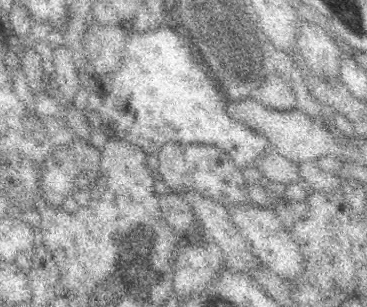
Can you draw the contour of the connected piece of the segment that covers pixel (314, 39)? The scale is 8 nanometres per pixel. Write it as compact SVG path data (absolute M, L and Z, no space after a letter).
M312 21L300 22L296 26L296 44L315 74L337 77L340 48L322 26Z

